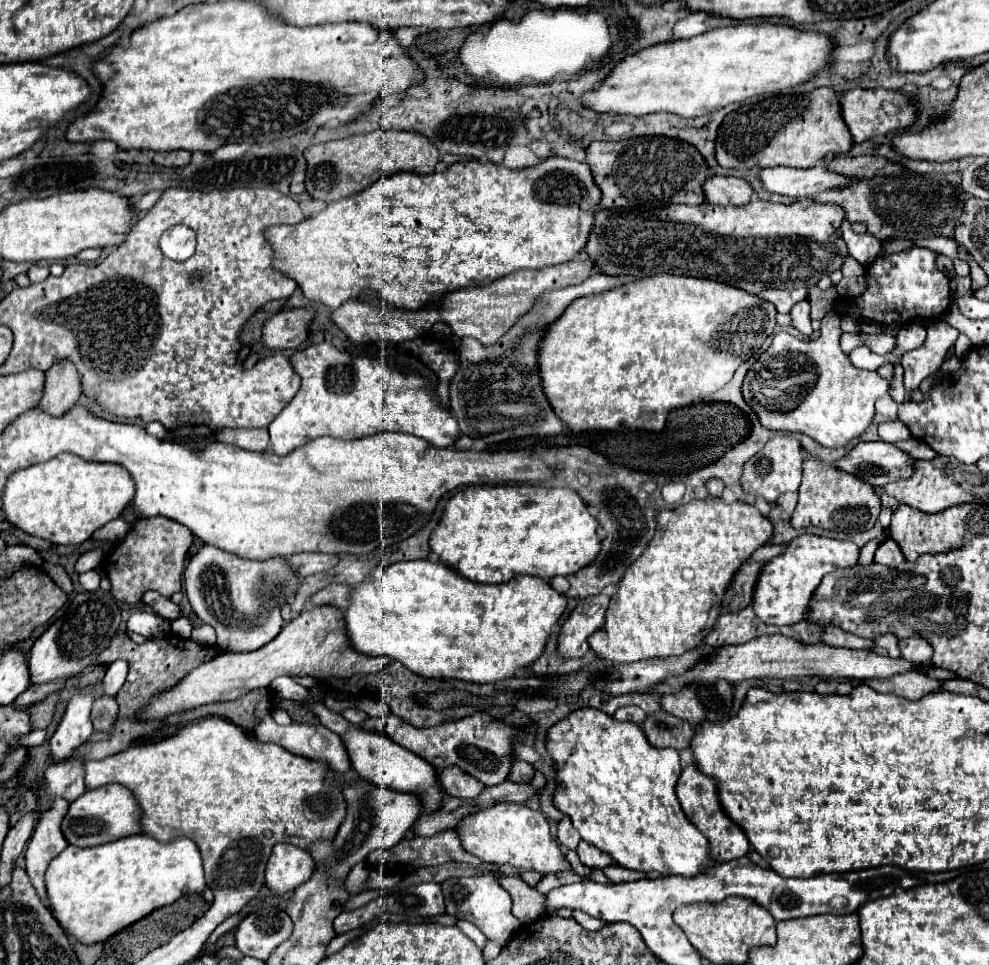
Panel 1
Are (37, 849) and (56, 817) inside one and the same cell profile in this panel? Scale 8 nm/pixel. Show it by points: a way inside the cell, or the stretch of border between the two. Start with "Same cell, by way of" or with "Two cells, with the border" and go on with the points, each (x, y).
Same cell, by way of (47, 823)

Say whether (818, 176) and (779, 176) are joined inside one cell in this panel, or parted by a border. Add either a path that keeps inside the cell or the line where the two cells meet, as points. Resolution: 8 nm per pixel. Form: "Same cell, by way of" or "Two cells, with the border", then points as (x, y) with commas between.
Same cell, by way of (788, 185)

